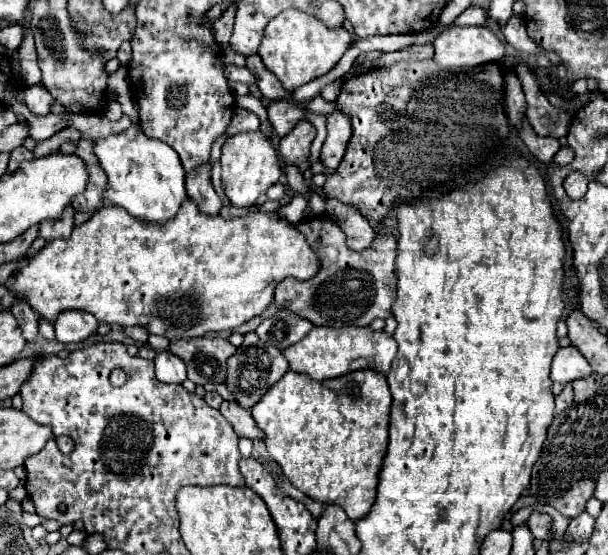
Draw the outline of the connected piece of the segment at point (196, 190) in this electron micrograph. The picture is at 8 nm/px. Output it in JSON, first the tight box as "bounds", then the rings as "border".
{"bounds":[186,164,222,216],"border":[[[204,164],[198,168],[198,172],[192,172],[186,176],[186,192],[188,198],[192,198],[198,206],[198,210],[206,216],[220,214],[222,200],[218,198],[216,190],[210,184],[210,166]]]}

